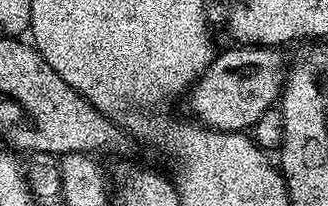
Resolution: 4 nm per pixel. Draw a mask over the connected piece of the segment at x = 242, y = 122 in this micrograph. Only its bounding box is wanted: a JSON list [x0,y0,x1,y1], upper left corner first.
[190,45,284,132]

